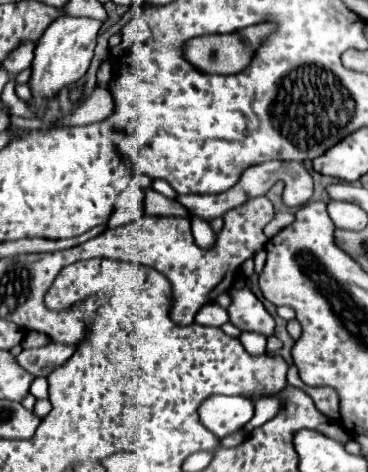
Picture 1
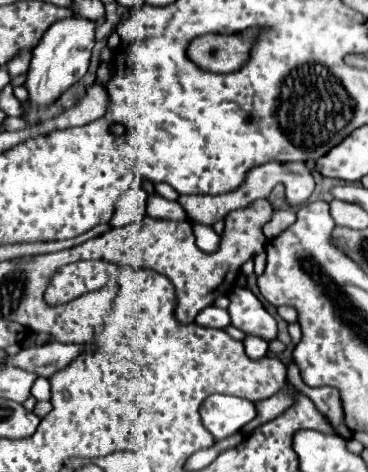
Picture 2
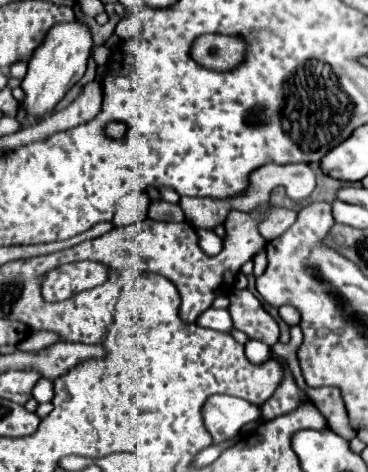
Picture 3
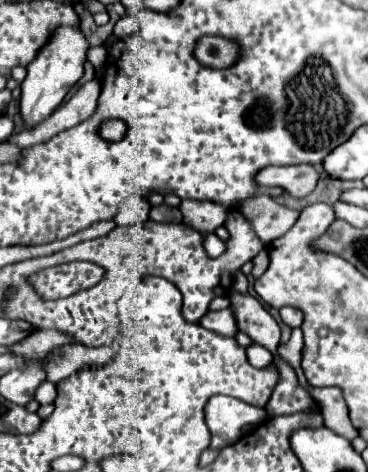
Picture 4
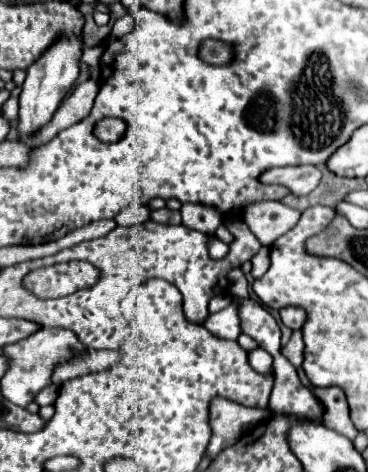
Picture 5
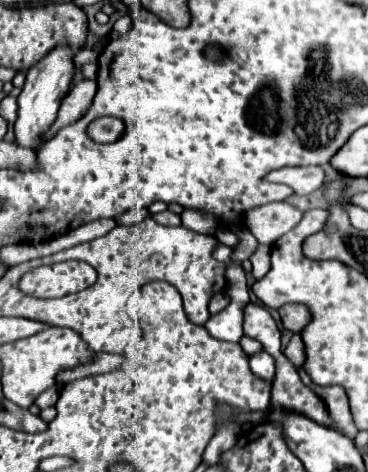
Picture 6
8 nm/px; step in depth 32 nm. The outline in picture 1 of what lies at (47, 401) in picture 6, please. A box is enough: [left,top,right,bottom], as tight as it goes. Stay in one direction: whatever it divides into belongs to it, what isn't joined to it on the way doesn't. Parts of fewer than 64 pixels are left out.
[30,378,48,400]

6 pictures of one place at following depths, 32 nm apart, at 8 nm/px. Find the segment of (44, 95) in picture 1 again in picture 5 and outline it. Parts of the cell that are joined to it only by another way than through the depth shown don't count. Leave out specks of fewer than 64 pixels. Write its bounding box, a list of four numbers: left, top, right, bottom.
[18,38,84,140]

